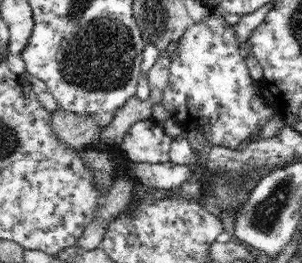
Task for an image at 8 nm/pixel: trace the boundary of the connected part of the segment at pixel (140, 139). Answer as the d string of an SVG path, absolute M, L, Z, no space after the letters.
M156 119L133 123L120 143L126 159L132 163L159 164L170 160L172 137L157 125Z

